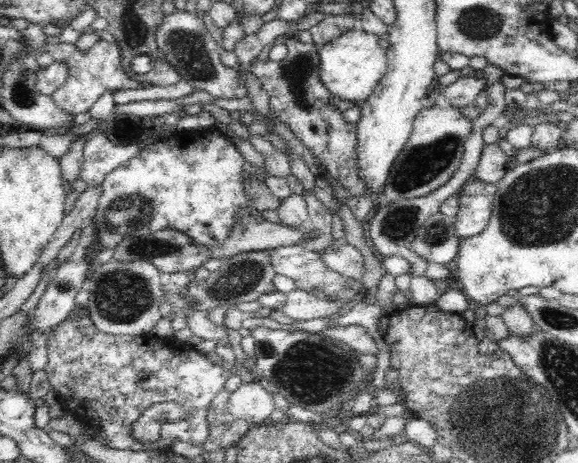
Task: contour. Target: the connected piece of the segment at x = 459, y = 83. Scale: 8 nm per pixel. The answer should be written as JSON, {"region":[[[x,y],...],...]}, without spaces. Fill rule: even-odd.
{"region":[[[467,72],[454,83],[442,87],[439,102],[437,104],[461,108],[473,104],[477,95],[486,90],[487,82],[485,77],[477,78],[472,72]]]}

